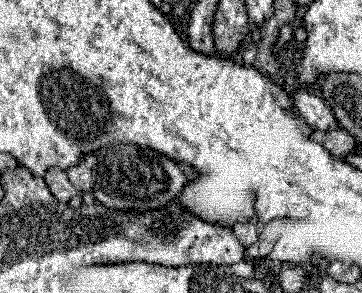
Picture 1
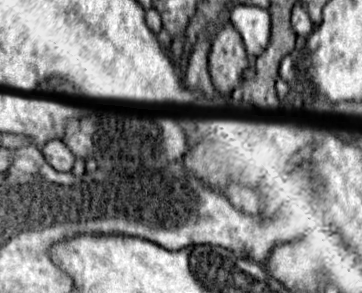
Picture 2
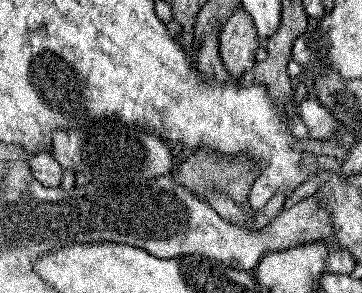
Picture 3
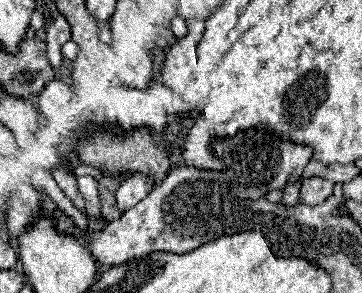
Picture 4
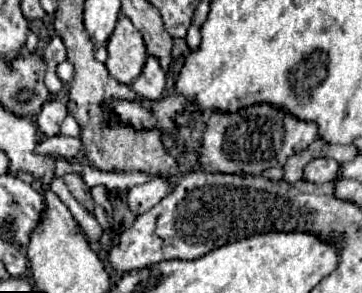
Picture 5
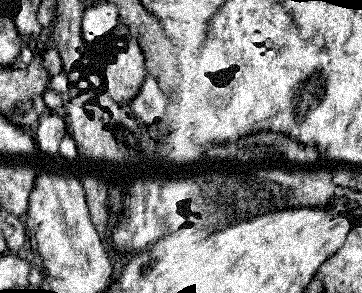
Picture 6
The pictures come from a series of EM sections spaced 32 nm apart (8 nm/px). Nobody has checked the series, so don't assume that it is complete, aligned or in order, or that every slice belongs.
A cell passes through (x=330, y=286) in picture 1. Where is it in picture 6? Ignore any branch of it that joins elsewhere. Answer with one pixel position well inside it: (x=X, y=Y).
(x=8, y=272)

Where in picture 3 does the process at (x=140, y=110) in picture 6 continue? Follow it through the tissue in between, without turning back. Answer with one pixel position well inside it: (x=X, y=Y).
(x=209, y=63)

